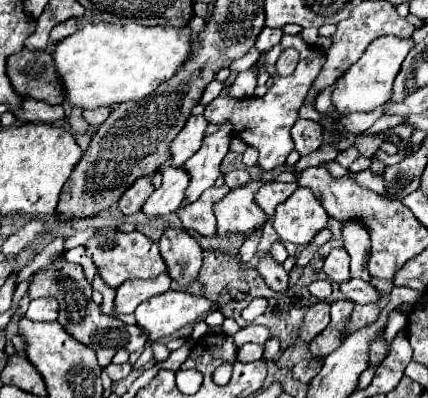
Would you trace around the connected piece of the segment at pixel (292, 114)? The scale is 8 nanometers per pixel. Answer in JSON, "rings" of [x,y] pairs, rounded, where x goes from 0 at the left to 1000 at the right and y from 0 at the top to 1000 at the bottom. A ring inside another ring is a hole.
{"rings":[[[664,85],[650,113],[638,116],[629,131],[614,131],[614,146],[619,146],[614,171],[633,186],[633,196],[647,191],[647,196],[643,196],[643,211],[629,221],[629,231],[624,231],[614,246],[586,241],[586,246],[551,249],[537,241],[509,241],[479,269],[477,291],[488,307],[507,317],[516,317],[530,304],[540,307],[549,337],[554,337],[572,362],[582,362],[582,367],[591,367],[591,372],[605,377],[605,402],[600,402],[600,412],[605,412],[610,422],[619,422],[619,427],[638,427],[638,422],[661,417],[661,412],[666,412],[666,397],[671,397],[675,382],[685,377],[685,357],[680,357],[675,327],[680,327],[680,317],[685,317],[689,302],[694,302],[694,281],[699,281],[699,271],[708,266],[708,251],[713,251],[717,226],[727,221],[731,201],[741,196],[741,186],[745,186],[745,176],[750,176],[750,166],[755,166],[755,156],[759,156],[759,131],[750,131],[738,118],[720,113],[699,88]],[[673,121],[687,121],[699,131],[699,156],[694,171],[689,171],[689,181],[685,181],[680,191],[666,191],[666,196],[661,196],[661,191],[647,191],[647,186],[643,186],[643,156],[647,156],[652,136]]]}

